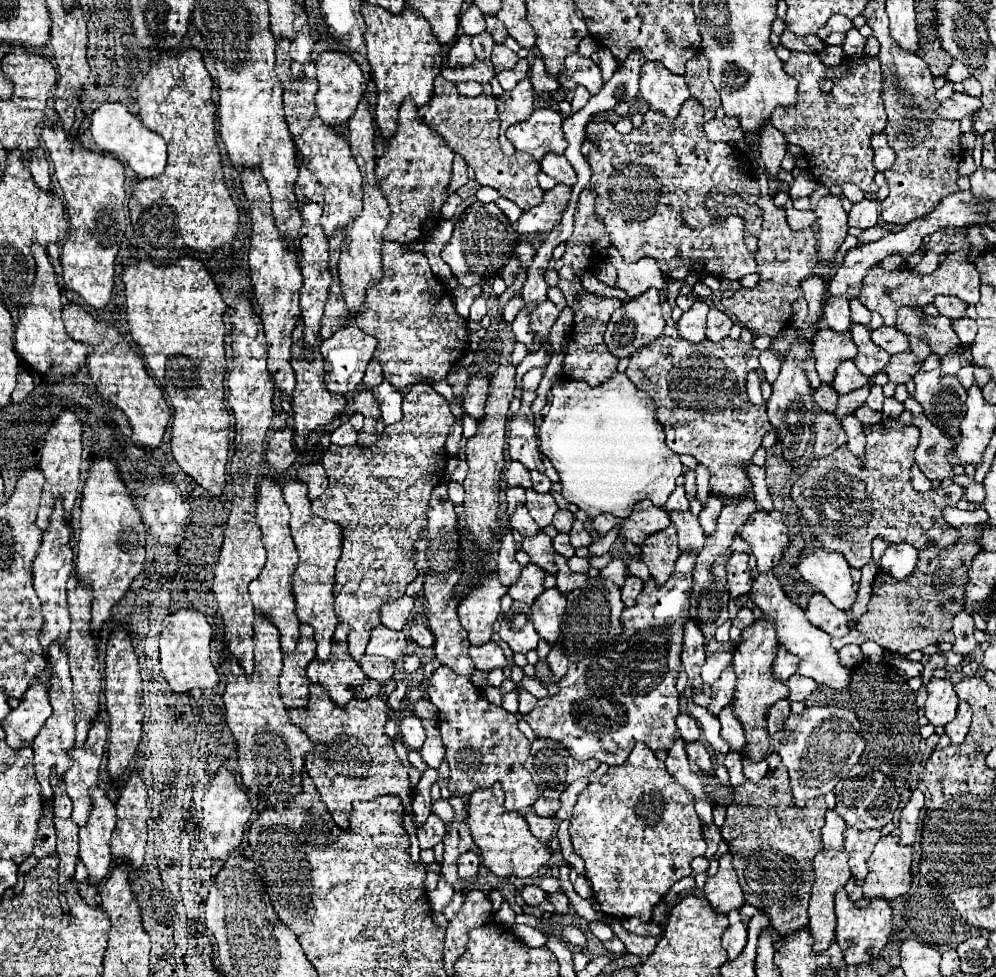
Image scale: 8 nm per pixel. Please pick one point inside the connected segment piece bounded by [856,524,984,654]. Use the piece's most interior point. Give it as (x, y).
(903, 615)

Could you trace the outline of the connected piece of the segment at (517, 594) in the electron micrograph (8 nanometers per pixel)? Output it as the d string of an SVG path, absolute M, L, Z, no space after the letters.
M528 564L522 568L520 580L512 588L508 588L508 594L514 600L530 606L544 592L544 576L546 576L544 570L540 570L534 564Z

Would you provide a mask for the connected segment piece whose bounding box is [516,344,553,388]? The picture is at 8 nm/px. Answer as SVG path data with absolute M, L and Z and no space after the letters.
M549 344L542 346L536 353L528 352L524 360L516 368L516 386L522 388L523 376L533 367L545 366L552 356L553 352Z

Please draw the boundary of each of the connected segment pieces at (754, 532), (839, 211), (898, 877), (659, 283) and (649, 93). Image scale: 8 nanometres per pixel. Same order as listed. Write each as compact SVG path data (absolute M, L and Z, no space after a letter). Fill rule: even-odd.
M756 510L742 526L740 536L750 544L758 560L758 572L766 574L778 566L782 552L788 546L788 528L784 522L774 520L768 512Z
M824 196L818 200L816 206L816 226L818 226L818 258L820 260L832 260L840 244L844 242L848 234L848 220L846 212L840 204L838 196Z
M882 836L868 858L868 868L870 874L864 880L864 898L874 900L874 898L884 898L888 902L904 896L908 888L912 886L912 846L900 846L898 836Z
M611 246L608 250L608 260L615 266L618 276L616 286L622 288L630 298L646 292L648 288L664 290L664 274L660 272L656 260L642 258L638 262L626 264L616 248Z
M644 62L640 72L640 94L650 110L660 110L668 120L674 120L684 100L690 98L684 76L670 72L660 62Z

